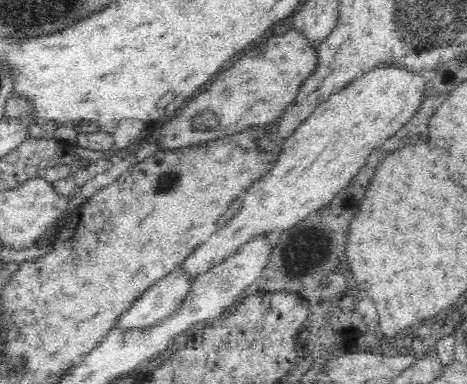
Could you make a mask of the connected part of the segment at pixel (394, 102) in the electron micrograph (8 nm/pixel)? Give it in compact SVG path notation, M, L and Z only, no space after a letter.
M378 68L330 95L302 126L296 128L286 144L282 142L270 170L246 190L242 206L234 218L230 218L206 242L198 244L196 250L180 262L180 270L192 280L234 256L242 244L248 244L258 236L276 237L282 230L296 226L302 218L314 212L316 206L328 204L360 170L376 144L382 144L380 140L386 140L386 136L390 138L420 109L424 98L422 86L424 80L418 74L400 68Z

